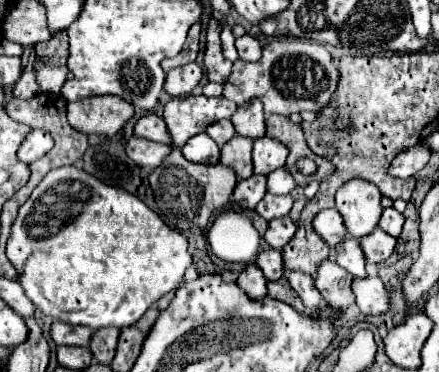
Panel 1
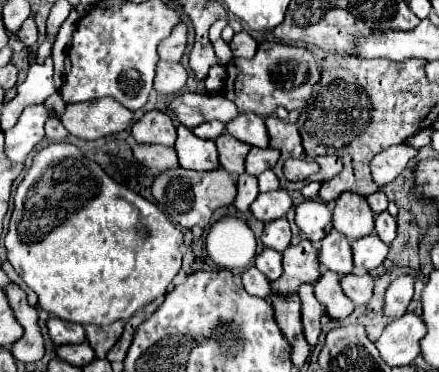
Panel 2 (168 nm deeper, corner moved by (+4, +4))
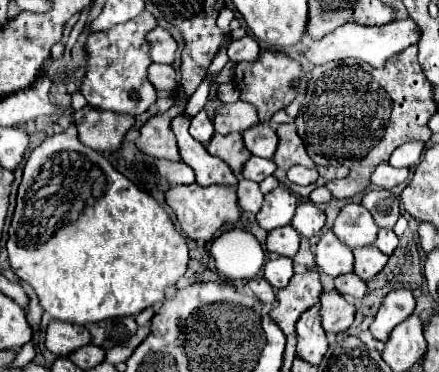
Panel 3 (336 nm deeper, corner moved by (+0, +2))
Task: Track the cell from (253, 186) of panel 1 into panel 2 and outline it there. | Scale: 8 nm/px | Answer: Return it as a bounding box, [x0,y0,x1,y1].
[235,175,259,211]

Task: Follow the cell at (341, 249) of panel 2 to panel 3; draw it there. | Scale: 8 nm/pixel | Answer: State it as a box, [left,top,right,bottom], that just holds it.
[315,231,355,277]

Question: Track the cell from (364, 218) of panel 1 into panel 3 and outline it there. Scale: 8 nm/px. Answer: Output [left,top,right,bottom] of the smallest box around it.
[333,201,379,249]

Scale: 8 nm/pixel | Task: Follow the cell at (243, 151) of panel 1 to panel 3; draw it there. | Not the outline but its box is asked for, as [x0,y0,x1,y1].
[207,133,251,179]

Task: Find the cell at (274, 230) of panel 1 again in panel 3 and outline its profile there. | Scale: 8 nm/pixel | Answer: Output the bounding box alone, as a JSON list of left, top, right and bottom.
[267,225,299,257]

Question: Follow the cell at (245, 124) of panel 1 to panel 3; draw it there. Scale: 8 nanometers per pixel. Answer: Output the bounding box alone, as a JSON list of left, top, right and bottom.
[243,123,277,159]

